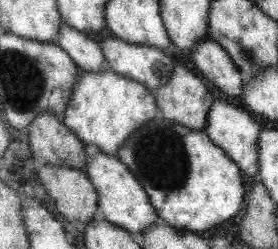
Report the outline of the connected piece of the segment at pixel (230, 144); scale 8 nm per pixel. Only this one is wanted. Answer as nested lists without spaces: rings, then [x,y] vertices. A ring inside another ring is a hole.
[[[214,100],[210,111],[208,111],[208,120],[203,131],[224,153],[227,153],[227,156],[239,166],[240,171],[256,181],[259,172],[257,146],[260,128],[260,124],[256,124],[246,114],[246,110],[242,112],[234,106],[230,106],[230,102],[226,104],[222,100]]]

